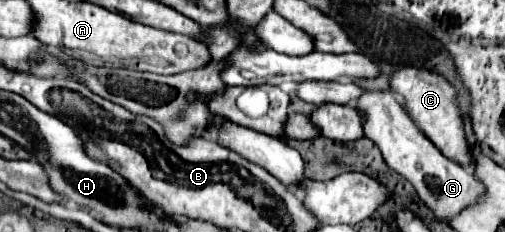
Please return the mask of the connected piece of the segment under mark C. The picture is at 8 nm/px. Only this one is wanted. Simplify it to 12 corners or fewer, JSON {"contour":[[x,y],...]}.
{"contour":[[405,67],[391,91],[447,159],[473,167],[459,93]]}

